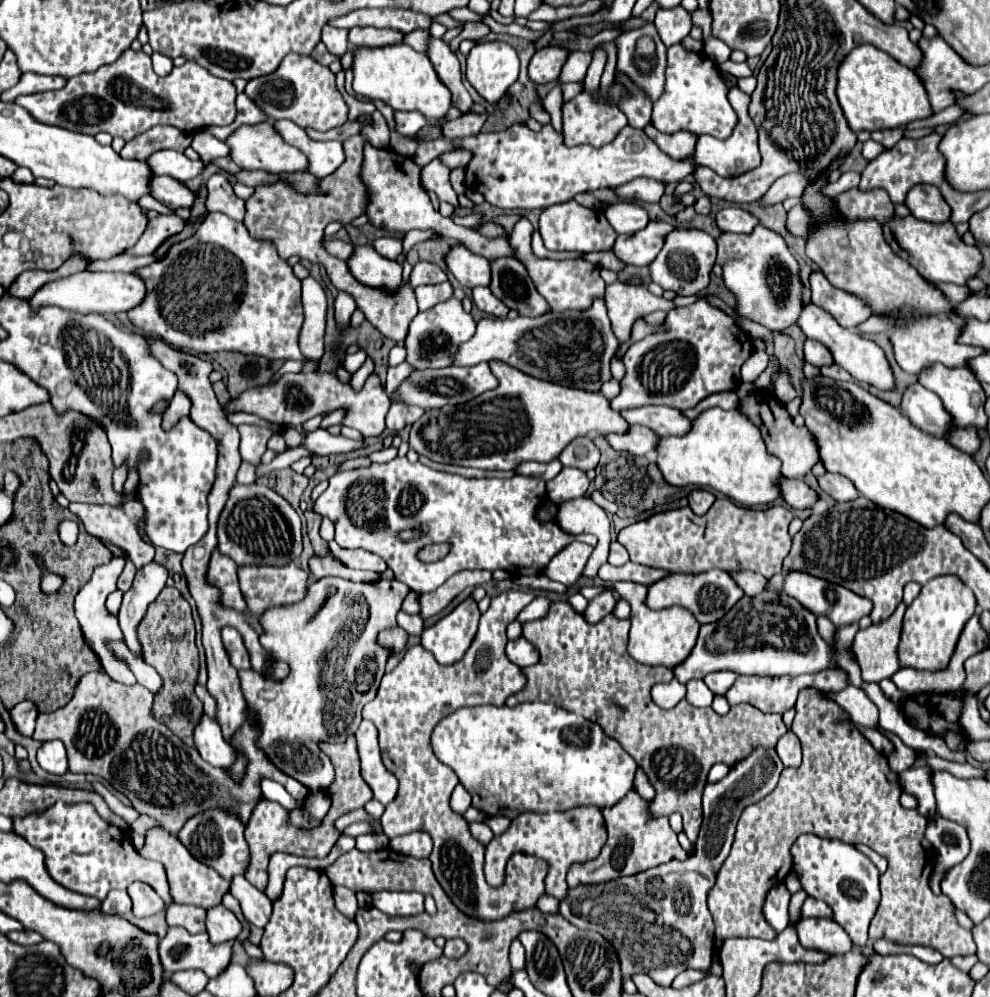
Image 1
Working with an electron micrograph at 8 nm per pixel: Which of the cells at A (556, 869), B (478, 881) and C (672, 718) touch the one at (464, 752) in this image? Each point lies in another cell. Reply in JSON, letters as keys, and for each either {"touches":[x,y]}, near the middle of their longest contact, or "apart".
{"A":{"touches":[557,811]},"B":{"touches":[443,718]},"C":{"touches":[582,716]}}

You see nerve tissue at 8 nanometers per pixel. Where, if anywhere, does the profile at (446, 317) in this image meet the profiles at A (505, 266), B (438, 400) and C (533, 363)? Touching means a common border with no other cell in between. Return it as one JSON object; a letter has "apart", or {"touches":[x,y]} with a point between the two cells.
{"A":"apart","B":{"touches":[432,367]},"C":{"touches":[461,342]}}

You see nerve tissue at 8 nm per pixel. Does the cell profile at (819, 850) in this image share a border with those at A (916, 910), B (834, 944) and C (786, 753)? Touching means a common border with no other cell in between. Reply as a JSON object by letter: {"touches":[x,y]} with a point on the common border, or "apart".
{"A":{"touches":[818,836]},"B":{"touches":[844,931]},"C":"apart"}

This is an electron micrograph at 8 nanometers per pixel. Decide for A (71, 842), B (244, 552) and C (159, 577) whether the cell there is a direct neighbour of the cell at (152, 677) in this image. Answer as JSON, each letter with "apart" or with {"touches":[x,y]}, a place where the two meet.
{"A":"apart","B":"apart","C":{"touches":[130,651]}}

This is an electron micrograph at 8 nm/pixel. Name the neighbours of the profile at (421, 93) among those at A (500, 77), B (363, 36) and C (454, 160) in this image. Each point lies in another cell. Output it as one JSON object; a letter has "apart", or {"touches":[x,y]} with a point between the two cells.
{"A":"apart","B":{"touches":[377,46]},"C":"apart"}

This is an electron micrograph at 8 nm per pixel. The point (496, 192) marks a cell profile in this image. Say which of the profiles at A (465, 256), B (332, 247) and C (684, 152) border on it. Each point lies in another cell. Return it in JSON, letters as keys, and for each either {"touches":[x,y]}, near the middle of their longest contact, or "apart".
{"A":"apart","B":"apart","C":{"touches":[663,150]}}

